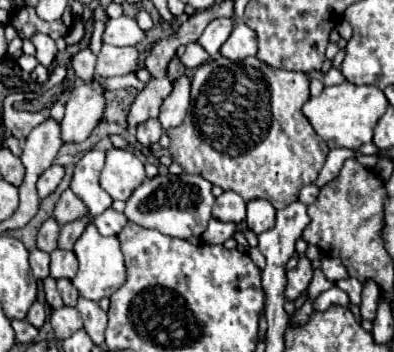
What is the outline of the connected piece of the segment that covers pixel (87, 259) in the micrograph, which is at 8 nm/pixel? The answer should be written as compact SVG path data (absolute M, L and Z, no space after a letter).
M89 224L81 234L81 238L75 242L73 252L79 260L79 270L77 270L77 276L73 278L73 286L79 290L83 298L99 302L103 296L111 296L123 284L125 264L123 264L123 254L121 254L117 236L101 236L97 228Z

